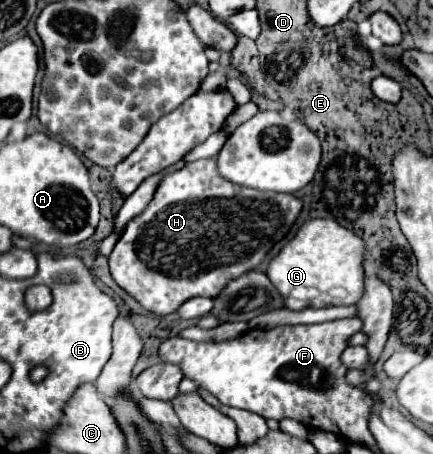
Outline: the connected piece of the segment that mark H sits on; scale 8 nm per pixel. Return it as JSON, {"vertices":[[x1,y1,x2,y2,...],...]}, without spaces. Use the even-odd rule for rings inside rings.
{"vertices":[[215,159,187,163,183,169,167,175,155,191,147,209,133,217,109,255,109,269,115,283,125,289,147,311,169,315,191,297,215,297,235,277,255,269,267,251,285,237,301,211,301,201,287,193,265,193,239,187,217,173]]}

